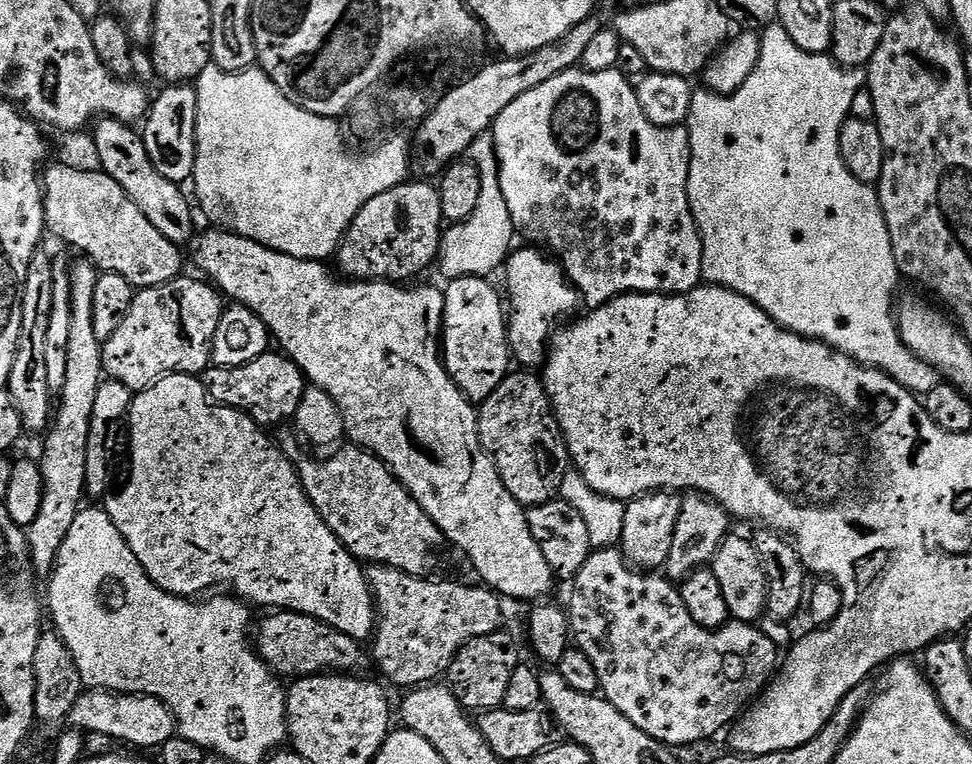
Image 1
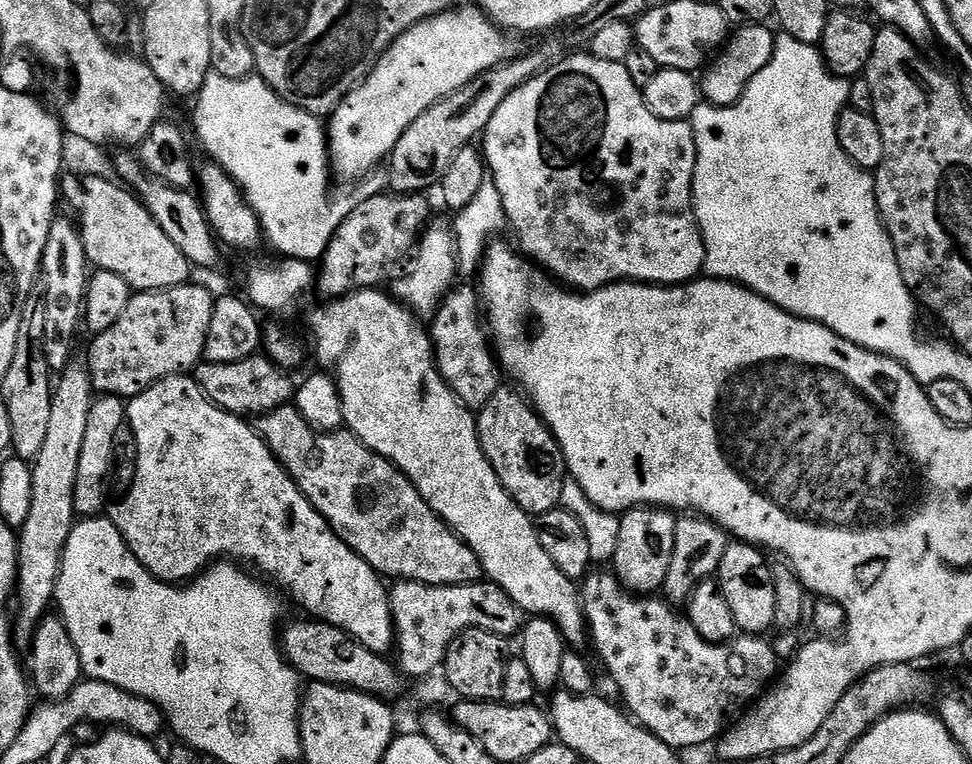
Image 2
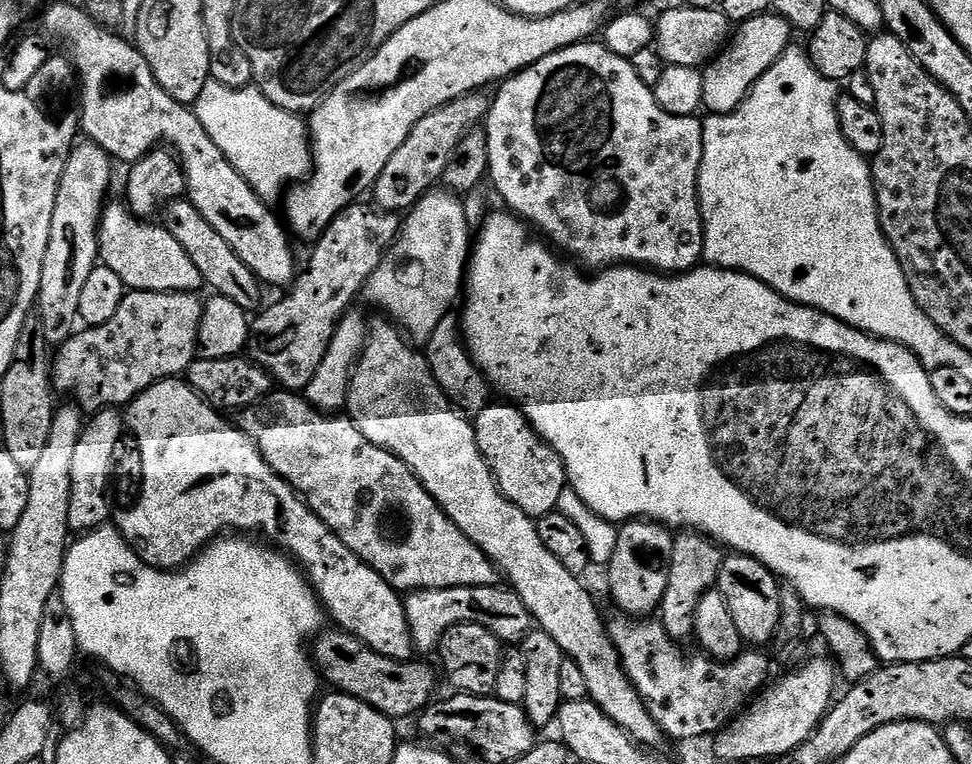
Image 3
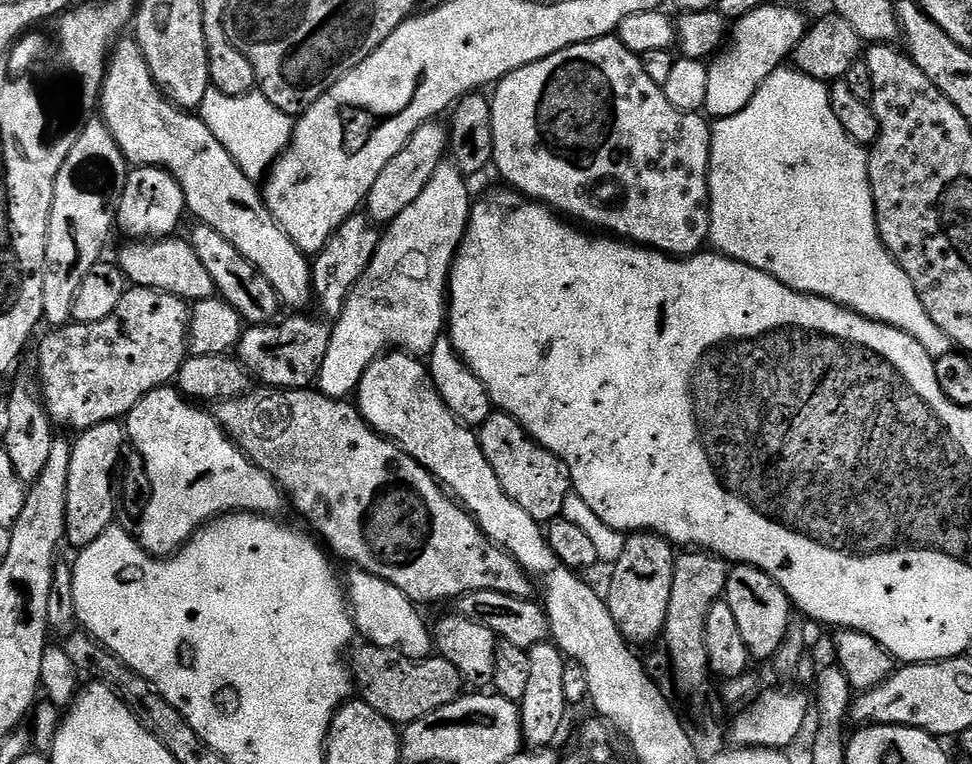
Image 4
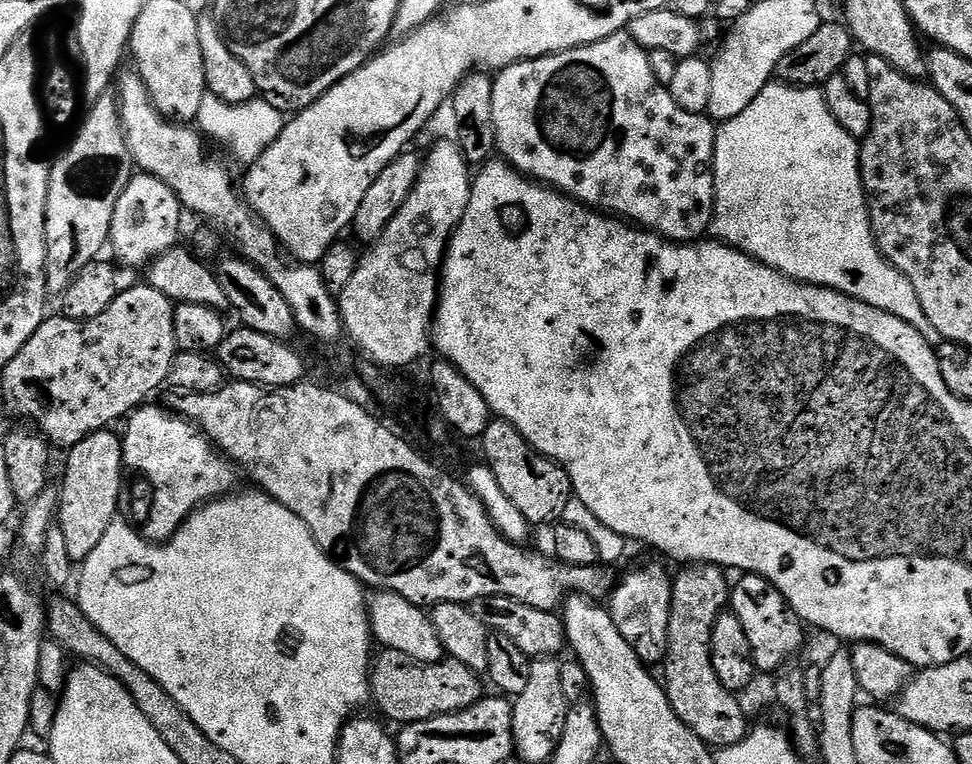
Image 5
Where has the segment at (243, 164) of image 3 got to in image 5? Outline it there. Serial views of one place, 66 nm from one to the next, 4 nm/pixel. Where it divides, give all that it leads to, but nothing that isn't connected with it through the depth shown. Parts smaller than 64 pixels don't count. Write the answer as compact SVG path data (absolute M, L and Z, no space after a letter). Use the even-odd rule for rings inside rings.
M205 94L195 123L209 141L217 140L218 143L225 144L232 151L234 159L241 160L244 166L251 166L282 134L286 116L285 113L270 106L262 98L251 100L245 104L231 104L222 102L222 98L217 96Z

